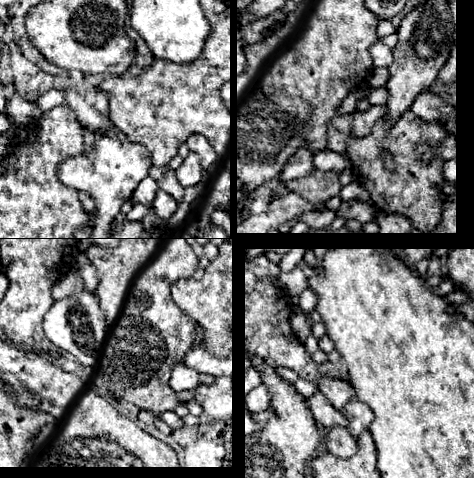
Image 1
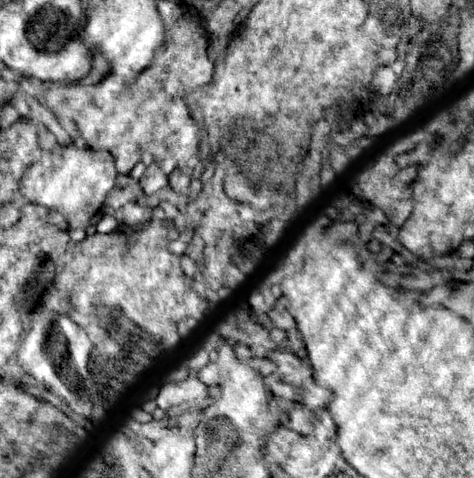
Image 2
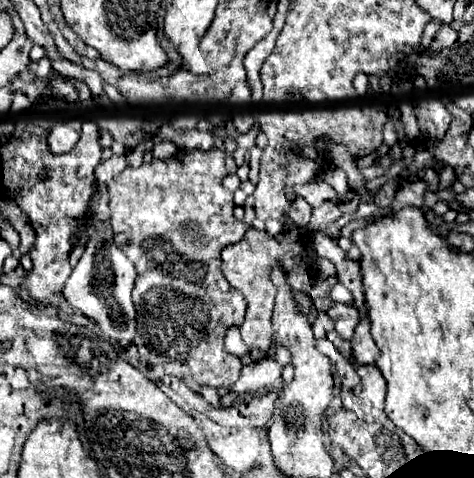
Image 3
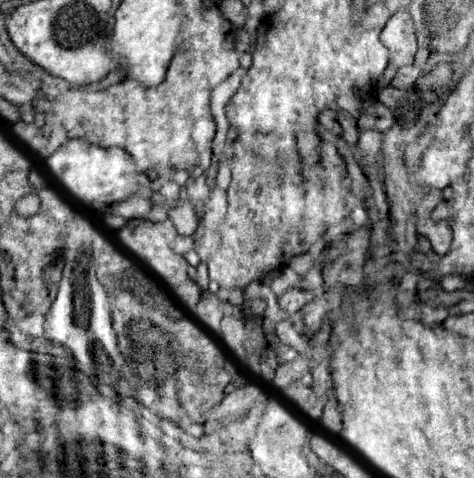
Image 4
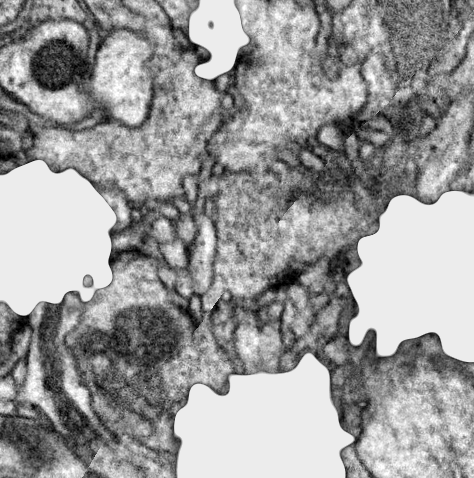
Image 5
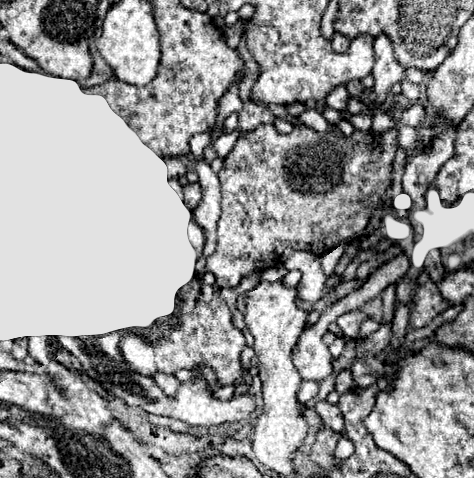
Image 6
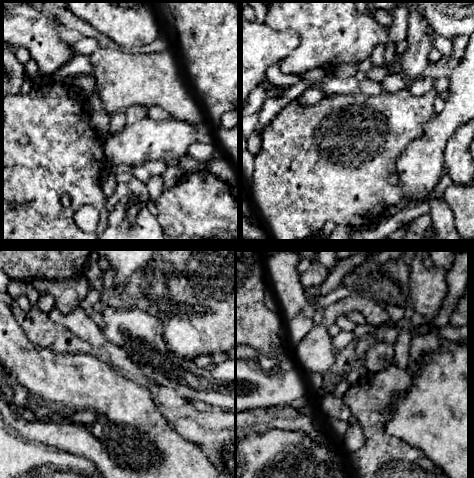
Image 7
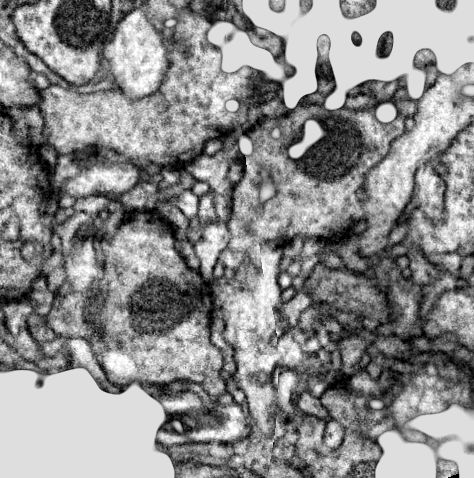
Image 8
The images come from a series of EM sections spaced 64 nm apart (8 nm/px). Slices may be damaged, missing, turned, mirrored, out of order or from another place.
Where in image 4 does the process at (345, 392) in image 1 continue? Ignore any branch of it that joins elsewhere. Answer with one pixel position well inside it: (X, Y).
(301, 396)

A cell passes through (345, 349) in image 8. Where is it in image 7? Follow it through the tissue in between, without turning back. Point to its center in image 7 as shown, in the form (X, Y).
(380, 355)

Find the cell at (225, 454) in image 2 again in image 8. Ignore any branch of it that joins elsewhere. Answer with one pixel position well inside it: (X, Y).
(250, 301)

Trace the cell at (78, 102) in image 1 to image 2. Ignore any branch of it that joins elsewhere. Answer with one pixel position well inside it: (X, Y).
(28, 106)

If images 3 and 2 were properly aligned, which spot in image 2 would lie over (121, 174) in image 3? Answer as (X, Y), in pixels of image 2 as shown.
(64, 246)

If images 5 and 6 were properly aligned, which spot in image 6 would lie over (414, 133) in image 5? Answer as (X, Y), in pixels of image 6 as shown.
(404, 121)

